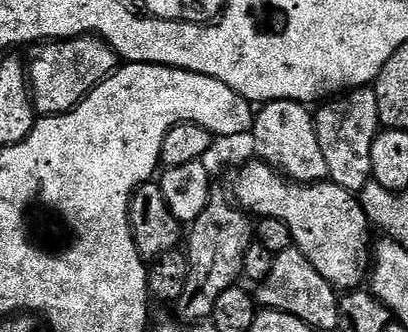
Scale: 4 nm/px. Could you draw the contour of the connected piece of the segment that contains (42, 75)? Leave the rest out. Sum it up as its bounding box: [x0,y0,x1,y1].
[28,36,119,117]

